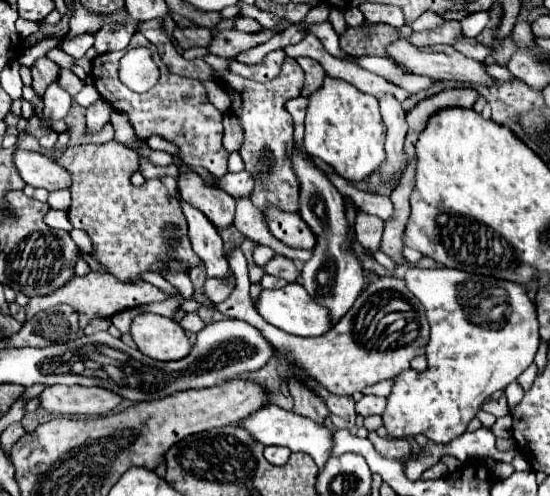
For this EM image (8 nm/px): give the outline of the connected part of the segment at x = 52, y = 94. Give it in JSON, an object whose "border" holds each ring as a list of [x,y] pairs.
{"border":[[[58,82],[50,84],[44,94],[44,120],[42,120],[42,124],[48,126],[50,120],[64,120],[64,116],[70,110],[70,104],[72,104],[72,96],[64,88],[60,88]]]}

